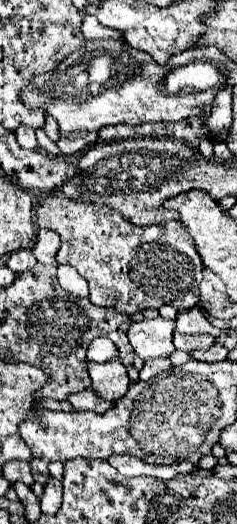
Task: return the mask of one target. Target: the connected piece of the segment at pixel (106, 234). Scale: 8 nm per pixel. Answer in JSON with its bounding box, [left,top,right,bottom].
[37,191,203,315]

